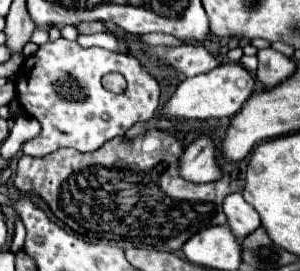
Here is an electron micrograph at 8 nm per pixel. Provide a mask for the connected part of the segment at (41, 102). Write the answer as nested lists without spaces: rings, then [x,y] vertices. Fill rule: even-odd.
[[[60,37],[54,43],[40,45],[36,55],[24,59],[16,79],[16,99],[22,111],[42,125],[42,131],[22,145],[22,153],[44,157],[58,147],[72,147],[80,153],[96,151],[106,141],[124,135],[132,125],[152,119],[160,101],[160,87],[136,57],[100,47],[84,49],[76,41]],[[112,71],[122,73],[128,81],[128,89],[122,95],[106,91],[100,83],[100,79]],[[102,115],[110,119],[104,121]]]

